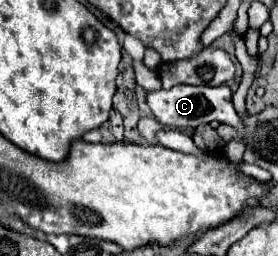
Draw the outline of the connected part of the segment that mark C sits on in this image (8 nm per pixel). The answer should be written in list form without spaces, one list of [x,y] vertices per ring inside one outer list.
[[[227,84],[223,86],[173,86],[169,90],[157,90],[157,92],[149,92],[147,94],[147,102],[149,108],[153,110],[155,118],[169,128],[197,128],[201,124],[209,124],[213,120],[221,122],[221,124],[229,124],[233,128],[243,130],[245,122],[237,116],[233,104],[231,104],[231,90]]]

